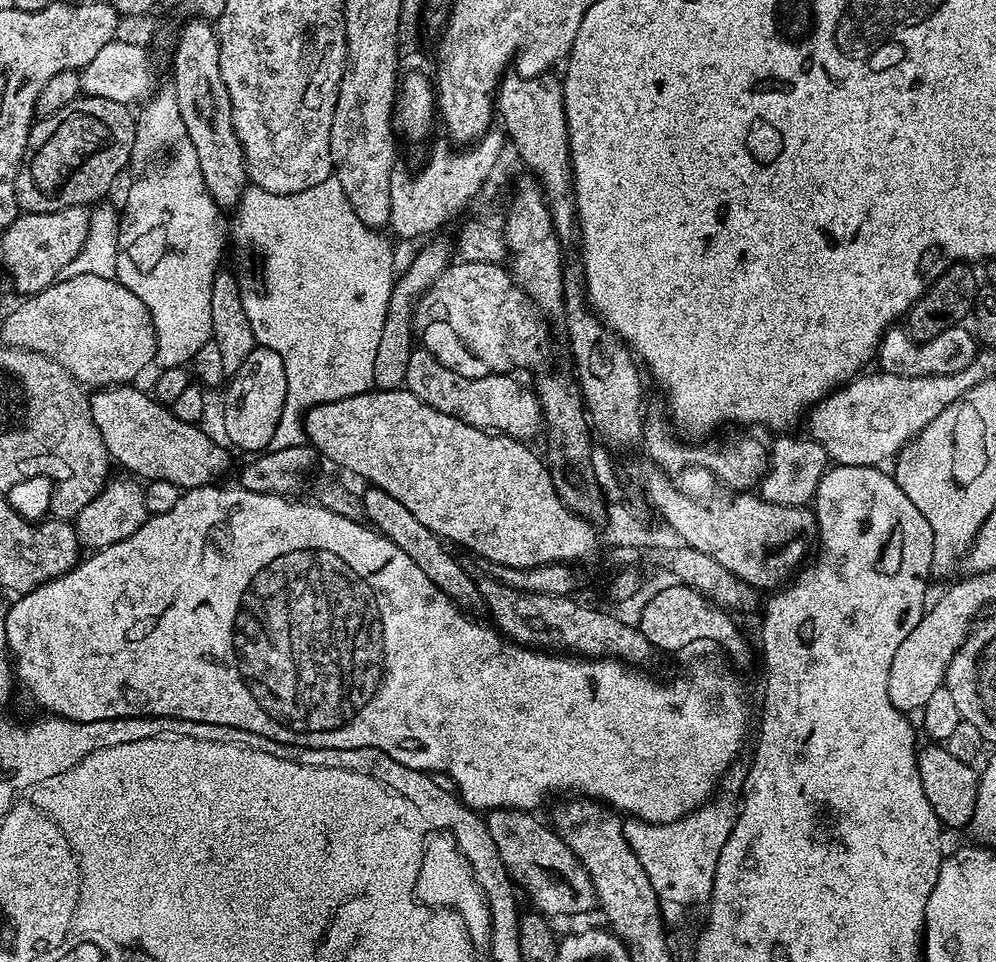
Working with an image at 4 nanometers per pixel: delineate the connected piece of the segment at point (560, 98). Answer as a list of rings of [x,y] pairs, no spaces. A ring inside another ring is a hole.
[[[515,72],[507,73],[497,89],[496,112],[502,116],[502,126],[511,145],[513,142],[517,154],[544,191],[556,236],[561,243],[568,244],[577,237],[578,225],[563,83],[552,74],[526,79]]]

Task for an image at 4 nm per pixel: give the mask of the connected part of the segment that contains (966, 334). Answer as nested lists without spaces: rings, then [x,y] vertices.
[[[959,324],[947,328],[935,338],[919,344],[903,327],[893,326],[884,332],[880,340],[876,355],[876,362],[879,362],[877,365],[883,372],[902,377],[945,376],[966,370],[966,367],[970,366],[974,358],[979,355],[980,346],[971,329],[964,327],[966,326]]]

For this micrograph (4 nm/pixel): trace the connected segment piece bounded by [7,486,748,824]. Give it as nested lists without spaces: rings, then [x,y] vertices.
[[[209,486],[207,488],[189,488],[183,493],[174,506],[174,510],[164,512],[160,516],[149,515],[145,524],[138,529],[130,538],[122,542],[114,542],[114,546],[93,551],[85,555],[76,567],[66,574],[54,578],[50,582],[40,584],[34,590],[25,592],[15,597],[16,601],[8,604],[7,638],[8,650],[14,657],[14,676],[28,687],[32,700],[38,707],[44,708],[45,713],[54,716],[64,716],[68,720],[77,720],[83,724],[93,724],[99,720],[125,720],[131,716],[163,716],[170,719],[189,720],[199,724],[217,724],[218,726],[230,726],[238,730],[250,730],[250,734],[258,734],[262,738],[270,738],[274,742],[282,742],[290,746],[302,746],[303,748],[333,748],[334,750],[358,750],[359,748],[377,748],[386,753],[394,762],[402,762],[402,766],[410,766],[410,770],[418,770],[429,774],[439,774],[441,777],[449,776],[456,783],[455,791],[464,805],[481,814],[487,814],[494,808],[518,808],[521,810],[536,810],[547,796],[555,792],[568,792],[564,794],[579,794],[581,797],[595,800],[620,814],[636,817],[648,824],[673,823],[676,819],[704,806],[712,800],[717,791],[725,772],[734,762],[737,755],[745,747],[744,735],[748,732],[748,704],[744,701],[744,688],[740,680],[732,672],[724,668],[715,668],[712,664],[696,664],[685,676],[676,676],[663,684],[652,676],[643,676],[641,669],[629,666],[623,660],[610,660],[607,658],[581,658],[575,654],[553,654],[548,650],[537,650],[525,648],[523,644],[514,644],[507,636],[501,634],[491,623],[479,624],[467,611],[457,607],[450,597],[430,582],[417,563],[412,562],[405,551],[400,550],[390,538],[381,535],[376,528],[367,523],[350,518],[342,518],[342,514],[334,514],[323,508],[318,502],[303,504],[302,501],[292,501],[288,496],[276,495],[272,492],[255,492],[246,490],[239,486],[233,488],[220,488],[221,486]]]

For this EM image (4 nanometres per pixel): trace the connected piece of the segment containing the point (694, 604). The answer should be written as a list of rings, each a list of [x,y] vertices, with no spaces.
[[[678,583],[676,586],[661,590],[656,596],[652,597],[652,600],[643,608],[638,627],[641,634],[657,651],[676,652],[690,645],[694,640],[694,636],[704,636],[706,639],[720,645],[730,659],[744,666],[751,660],[752,652],[747,640],[740,634],[732,620],[734,618],[730,612],[717,607],[712,600],[708,600],[692,587],[686,587],[686,585]]]

